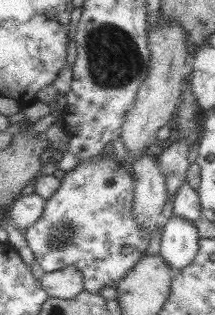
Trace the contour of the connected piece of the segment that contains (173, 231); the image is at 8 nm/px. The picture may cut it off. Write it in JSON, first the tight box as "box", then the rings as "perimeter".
{"box":[159,215,199,273],"perimeter":[[[174,215],[167,220],[162,229],[159,255],[172,273],[180,272],[194,261],[199,239],[196,225]]]}

